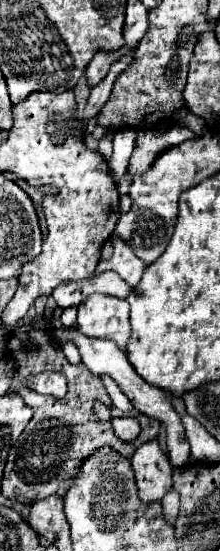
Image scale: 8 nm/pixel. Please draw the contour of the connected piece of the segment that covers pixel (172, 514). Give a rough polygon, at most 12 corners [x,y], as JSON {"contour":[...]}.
{"contour":[[171,489],[163,503],[163,517],[173,525],[179,515],[179,495]]}

